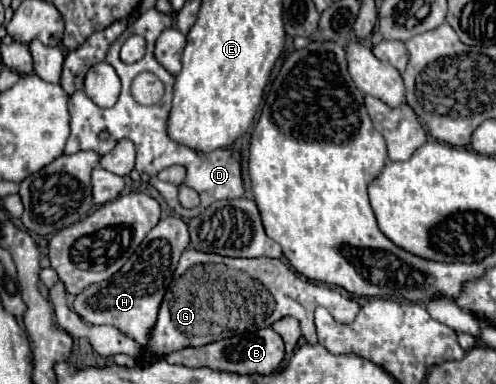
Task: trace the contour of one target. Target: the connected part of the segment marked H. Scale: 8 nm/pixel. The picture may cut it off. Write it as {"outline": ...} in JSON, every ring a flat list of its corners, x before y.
{"outline":[[176,216,160,220,142,240,142,244,138,246,136,254,128,260,128,264,124,264,112,278,98,284,90,284,76,296,74,312,86,324,114,326,122,334,130,336,140,346,144,346,148,342,148,332,156,322,160,300,164,298,166,286,172,280,172,272,176,270,176,264,186,248,188,248,188,226]]}

